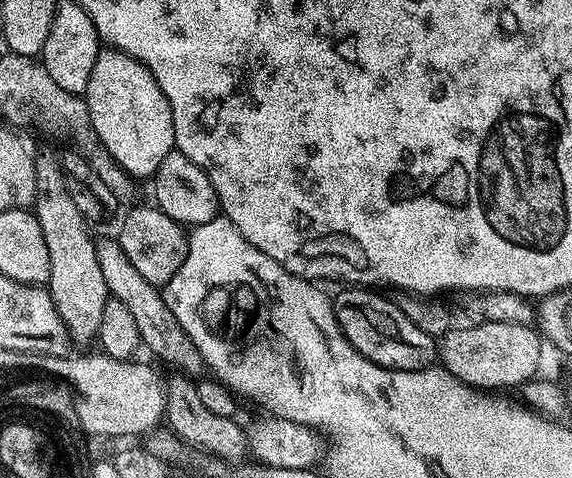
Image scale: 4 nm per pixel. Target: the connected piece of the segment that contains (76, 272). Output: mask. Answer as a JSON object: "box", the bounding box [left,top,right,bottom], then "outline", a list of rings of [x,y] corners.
{"box":[31,155,111,345],"outline":[[[38,155],[33,165],[37,182],[31,211],[37,217],[39,230],[43,230],[47,254],[51,254],[51,274],[47,287],[70,341],[74,345],[92,345],[97,338],[99,322],[103,322],[103,306],[107,306],[111,299],[107,282],[103,280],[103,269],[99,266],[98,241],[93,240],[89,233],[90,222],[85,220],[71,199],[62,161],[57,156]]]}

